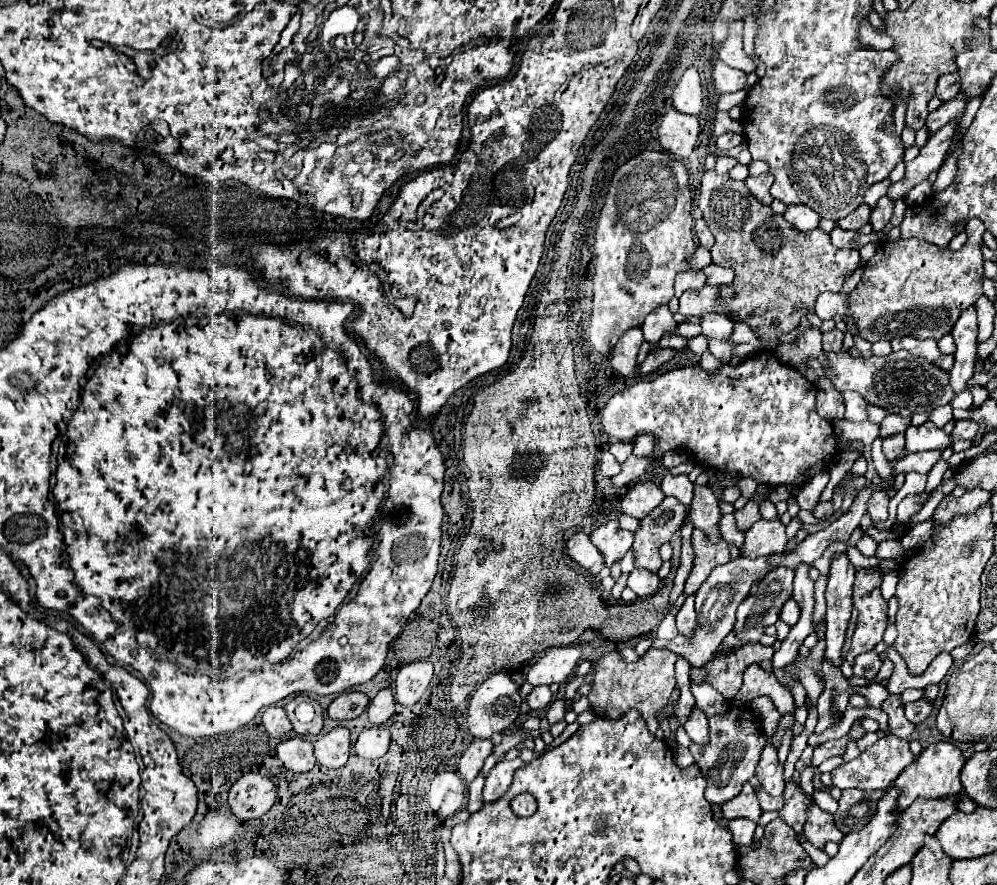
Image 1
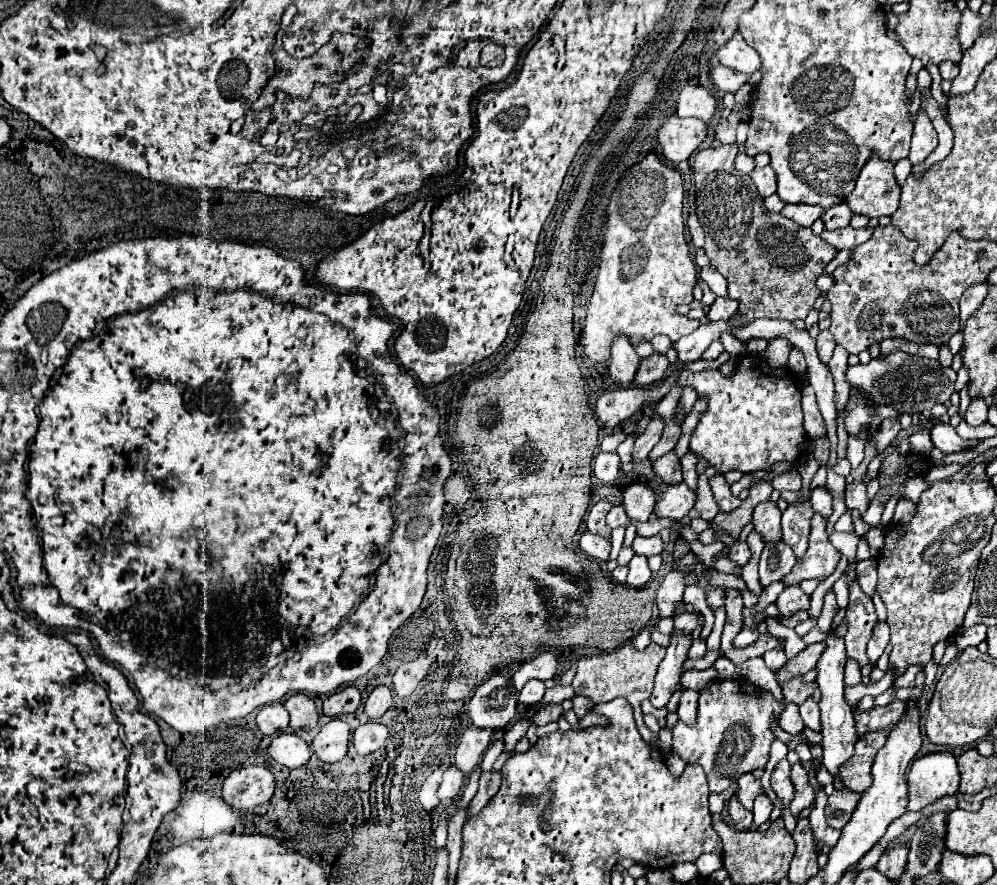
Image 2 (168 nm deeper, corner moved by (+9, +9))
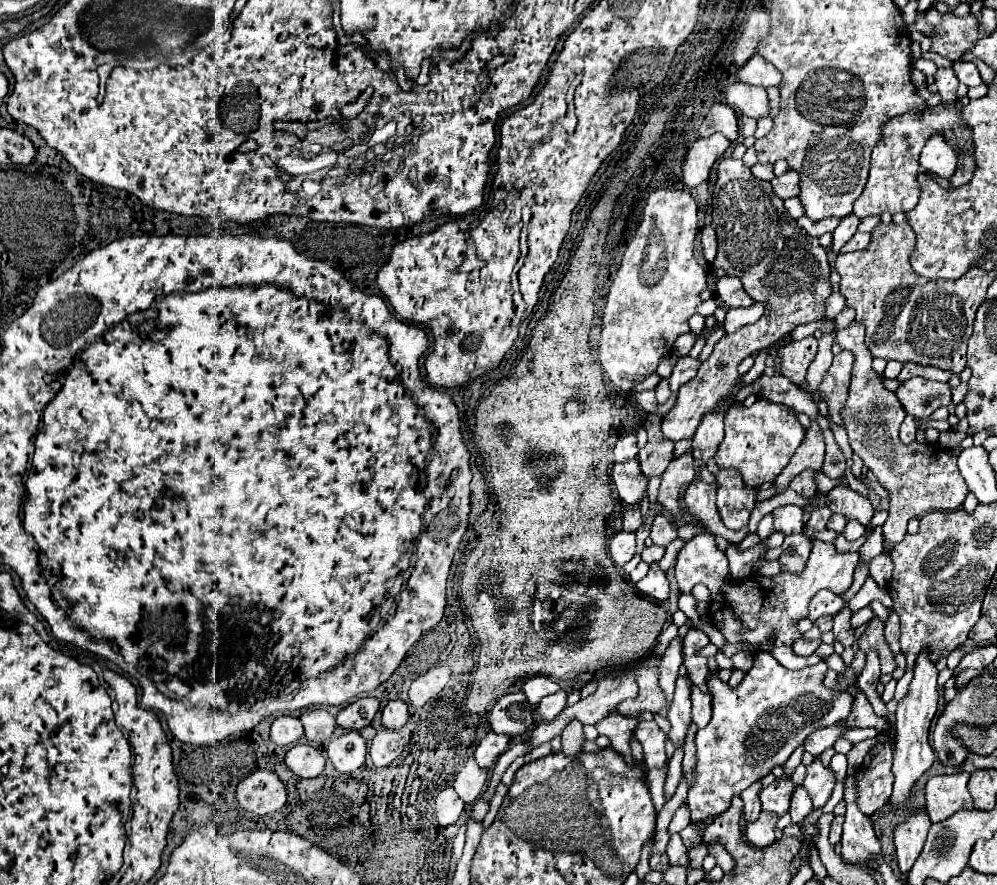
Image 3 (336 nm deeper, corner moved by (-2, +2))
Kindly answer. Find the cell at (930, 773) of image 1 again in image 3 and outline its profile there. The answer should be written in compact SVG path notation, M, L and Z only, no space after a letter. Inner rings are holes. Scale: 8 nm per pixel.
M965 771L953 775L935 775L927 781L925 811L931 823L939 823L963 807L973 807L967 781L969 775L965 775Z

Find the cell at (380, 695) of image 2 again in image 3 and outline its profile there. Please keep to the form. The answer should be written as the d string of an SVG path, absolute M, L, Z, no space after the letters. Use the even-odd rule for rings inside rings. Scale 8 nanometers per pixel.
M401 699L389 701L381 711L381 721L387 729L401 729L407 723L407 719L409 719L409 711Z

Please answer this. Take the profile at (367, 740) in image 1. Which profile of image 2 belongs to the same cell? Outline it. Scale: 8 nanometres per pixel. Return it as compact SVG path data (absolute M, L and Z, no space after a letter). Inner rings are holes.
M364 722L354 730L352 742L358 754L366 756L376 752L388 738L388 728L380 722Z

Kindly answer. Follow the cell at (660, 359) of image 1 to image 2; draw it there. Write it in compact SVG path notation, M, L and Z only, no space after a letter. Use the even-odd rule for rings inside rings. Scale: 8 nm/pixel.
M654 354L650 358L644 358L640 362L640 368L638 368L638 376L634 378L634 382L638 386L650 386L650 384L656 384L660 382L664 376L666 376L666 370L668 370L668 358L664 354Z

